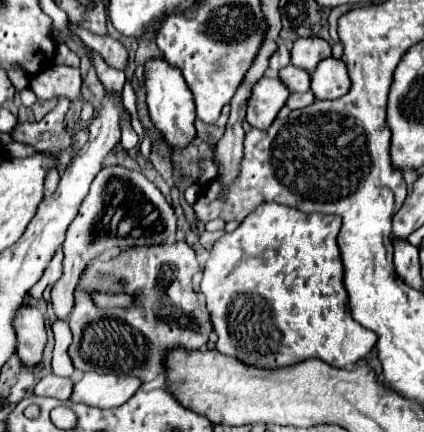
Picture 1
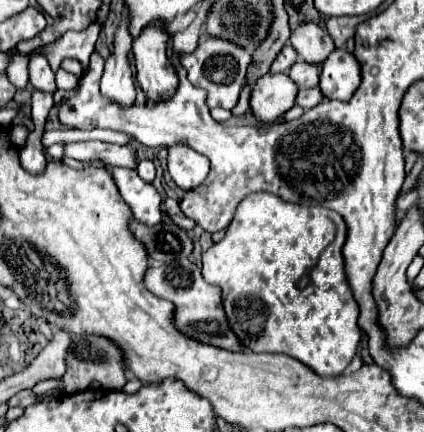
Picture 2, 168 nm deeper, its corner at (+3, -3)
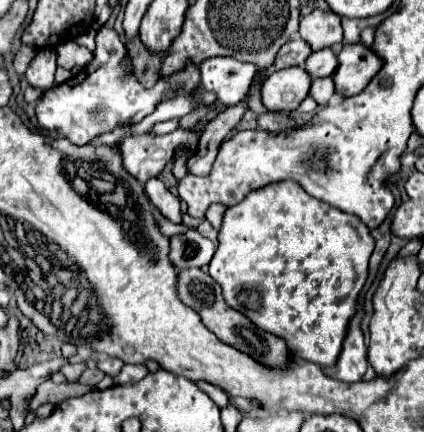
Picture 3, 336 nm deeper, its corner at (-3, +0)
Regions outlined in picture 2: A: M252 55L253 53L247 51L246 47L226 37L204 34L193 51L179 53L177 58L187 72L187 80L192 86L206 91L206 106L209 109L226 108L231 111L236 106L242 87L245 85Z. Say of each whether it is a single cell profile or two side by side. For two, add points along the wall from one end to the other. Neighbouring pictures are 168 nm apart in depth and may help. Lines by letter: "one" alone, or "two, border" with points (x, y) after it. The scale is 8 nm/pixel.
A: one

